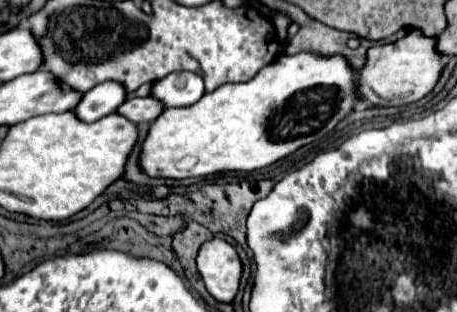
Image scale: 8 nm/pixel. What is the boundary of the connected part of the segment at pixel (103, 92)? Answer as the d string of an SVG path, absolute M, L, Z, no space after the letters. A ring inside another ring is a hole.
M106 81L100 83L96 87L92 87L90 91L86 91L80 99L80 103L72 109L72 113L76 113L76 117L80 117L80 121L98 121L100 117L106 117L110 113L114 113L118 109L120 103L124 103L126 99L126 91L120 83L114 81Z

